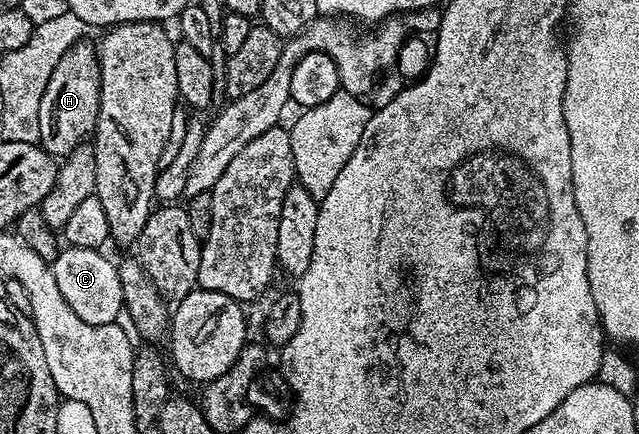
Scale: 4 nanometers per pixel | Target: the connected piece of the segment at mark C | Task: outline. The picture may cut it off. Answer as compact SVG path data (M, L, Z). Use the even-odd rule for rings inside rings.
M61 248L55 262L51 264L54 283L58 283L58 291L62 291L62 299L70 303L74 315L91 325L111 325L117 320L125 308L122 283L119 282L117 266L104 258L99 249Z

